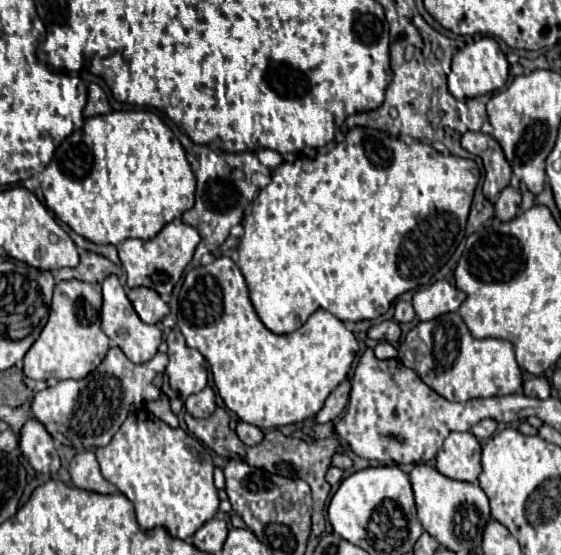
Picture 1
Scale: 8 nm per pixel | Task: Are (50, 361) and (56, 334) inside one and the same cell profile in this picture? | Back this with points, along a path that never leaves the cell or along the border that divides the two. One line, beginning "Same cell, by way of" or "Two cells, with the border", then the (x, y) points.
Same cell, by way of (51, 361)

